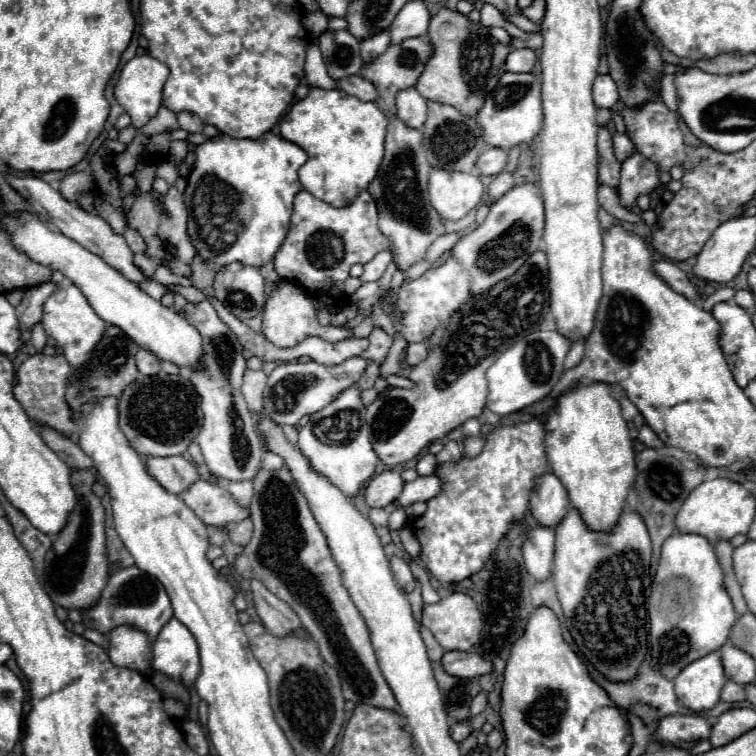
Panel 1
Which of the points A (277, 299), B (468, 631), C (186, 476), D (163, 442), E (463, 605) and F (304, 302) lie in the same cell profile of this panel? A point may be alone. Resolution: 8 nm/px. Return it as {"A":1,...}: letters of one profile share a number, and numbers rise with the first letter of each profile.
{"A":1,"B":2,"C":3,"D":4,"E":2,"F":1}

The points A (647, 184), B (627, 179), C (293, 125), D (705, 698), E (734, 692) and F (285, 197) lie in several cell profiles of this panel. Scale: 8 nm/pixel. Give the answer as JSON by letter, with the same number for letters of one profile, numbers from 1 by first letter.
{"A":1,"B":1,"C":2,"D":3,"E":4,"F":5}

